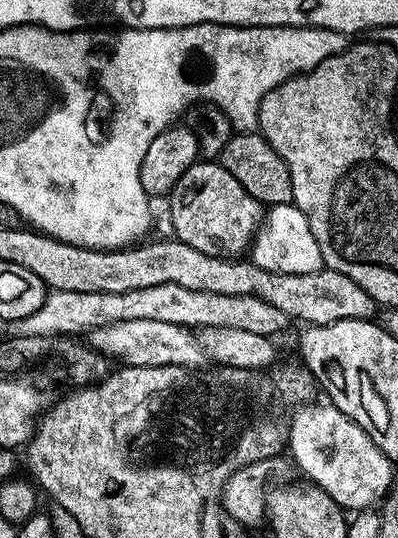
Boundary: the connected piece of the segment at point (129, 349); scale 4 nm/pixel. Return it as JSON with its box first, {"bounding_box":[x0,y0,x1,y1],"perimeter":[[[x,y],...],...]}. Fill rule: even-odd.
{"bounding_box":[90,319,206,369],"perimeter":[[[130,319],[129,321],[115,321],[113,325],[100,325],[91,330],[90,344],[92,348],[102,354],[114,358],[124,359],[131,366],[148,365],[157,369],[163,365],[200,365],[206,358],[206,350],[200,344],[197,334],[189,331],[185,326],[166,323],[154,319]]]}

